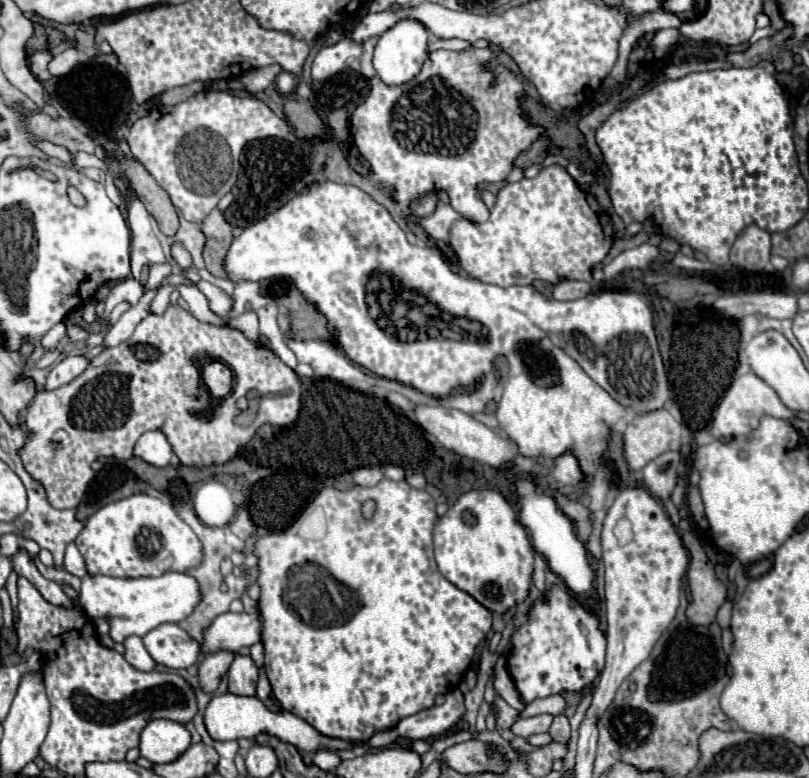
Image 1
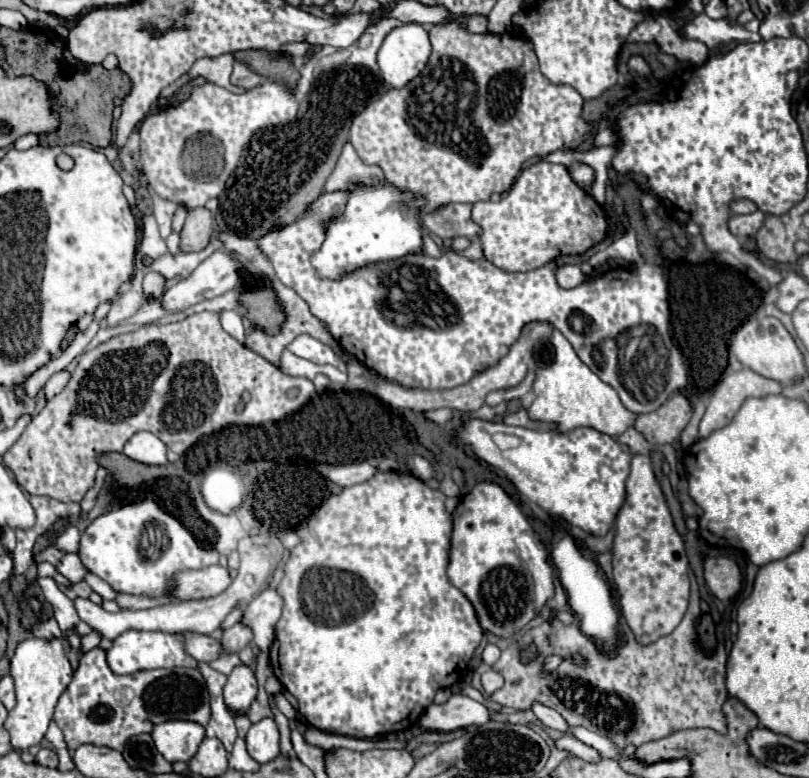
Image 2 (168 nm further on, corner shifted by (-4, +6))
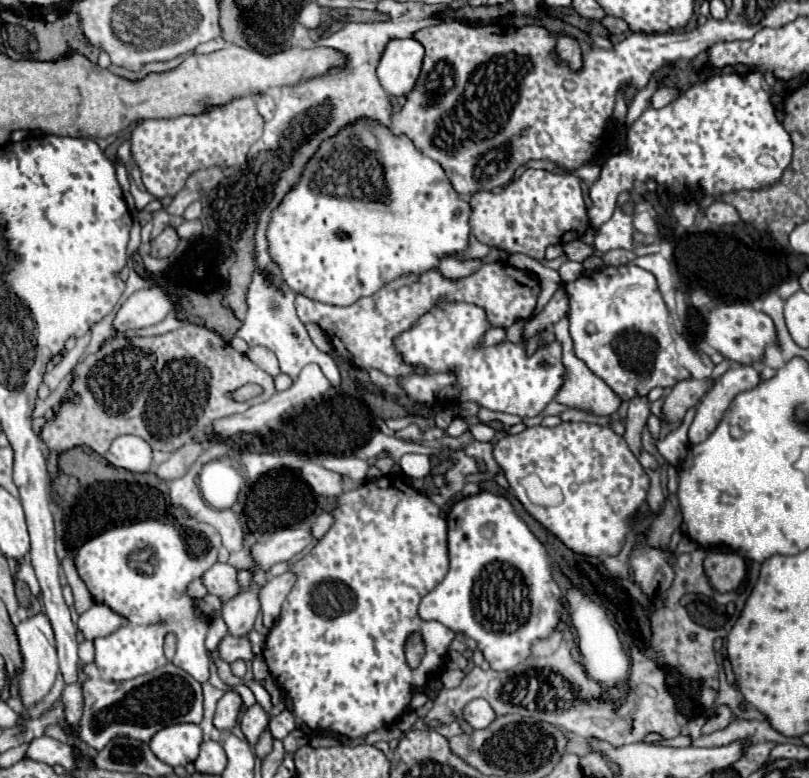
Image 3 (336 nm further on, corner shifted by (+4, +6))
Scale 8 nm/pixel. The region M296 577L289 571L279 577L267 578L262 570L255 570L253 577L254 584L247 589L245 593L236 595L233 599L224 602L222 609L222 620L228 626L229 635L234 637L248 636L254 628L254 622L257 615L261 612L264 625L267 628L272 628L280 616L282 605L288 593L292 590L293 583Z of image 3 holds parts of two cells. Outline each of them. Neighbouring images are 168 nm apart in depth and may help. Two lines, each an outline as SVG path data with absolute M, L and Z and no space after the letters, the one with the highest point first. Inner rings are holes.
M256 569L253 580L253 586L250 586L245 593L240 593L224 602L221 617L228 626L229 635L234 637L248 636L260 613L258 591L266 584L267 576L262 570Z
M289 571L279 577L267 578L258 591L258 602L264 625L272 628L280 616L282 605L292 590L296 577Z

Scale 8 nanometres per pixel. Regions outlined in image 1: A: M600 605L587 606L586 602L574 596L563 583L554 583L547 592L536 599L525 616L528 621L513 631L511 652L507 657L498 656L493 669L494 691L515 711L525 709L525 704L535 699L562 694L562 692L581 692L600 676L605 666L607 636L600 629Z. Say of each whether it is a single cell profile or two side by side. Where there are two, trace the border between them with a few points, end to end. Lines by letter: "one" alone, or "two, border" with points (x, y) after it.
A: two, border (506, 657), (505, 666), (507, 673), (524, 704)

